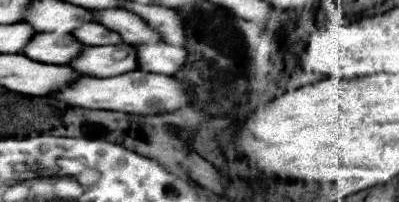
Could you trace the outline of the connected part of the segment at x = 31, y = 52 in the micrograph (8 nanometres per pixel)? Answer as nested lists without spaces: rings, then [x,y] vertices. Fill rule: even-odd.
[[[36,33],[36,39],[24,47],[24,55],[40,61],[40,63],[52,63],[52,65],[66,65],[70,59],[74,59],[84,45],[76,41],[72,35],[52,35],[52,33]]]

